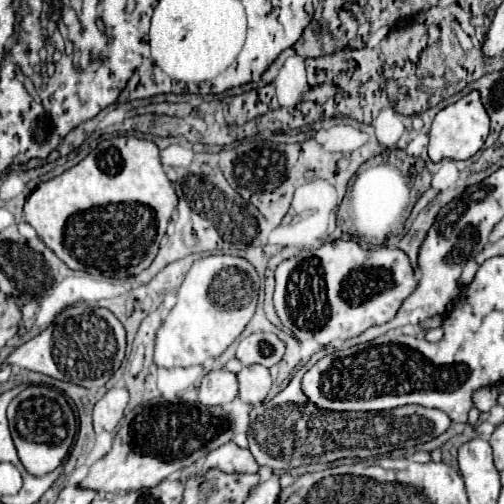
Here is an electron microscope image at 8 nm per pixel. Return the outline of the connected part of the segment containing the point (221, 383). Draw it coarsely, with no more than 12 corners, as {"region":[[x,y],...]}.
{"region":[[209,371],[199,385],[203,405],[225,405],[237,397],[237,377]]}

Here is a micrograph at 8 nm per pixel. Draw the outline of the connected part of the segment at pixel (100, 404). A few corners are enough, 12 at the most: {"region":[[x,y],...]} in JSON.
{"region":[[111,387],[93,407],[95,431],[113,431],[129,401]]}

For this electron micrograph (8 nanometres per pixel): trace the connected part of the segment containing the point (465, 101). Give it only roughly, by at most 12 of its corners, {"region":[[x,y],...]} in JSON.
{"region":[[481,93],[443,107],[429,159],[469,159],[489,135]]}

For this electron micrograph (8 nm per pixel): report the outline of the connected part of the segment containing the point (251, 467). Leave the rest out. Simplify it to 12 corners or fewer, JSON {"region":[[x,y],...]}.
{"region":[[233,441],[211,451],[199,473],[257,473],[251,451]]}

